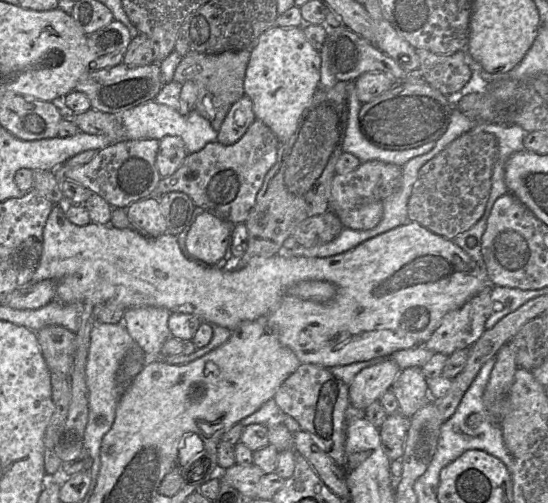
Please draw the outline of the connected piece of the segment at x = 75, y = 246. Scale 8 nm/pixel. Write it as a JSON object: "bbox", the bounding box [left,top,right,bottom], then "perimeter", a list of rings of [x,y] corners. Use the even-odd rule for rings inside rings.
{"bbox":[31,201,491,368],"perimeter":[[[67,201],[65,205],[55,204],[48,216],[43,230],[43,251],[39,265],[31,281],[52,280],[56,283],[55,300],[63,304],[82,304],[85,300],[98,300],[102,304],[122,304],[127,309],[135,307],[160,307],[166,308],[171,313],[188,313],[199,316],[203,322],[218,325],[233,331],[244,321],[253,321],[260,317],[266,317],[269,326],[276,333],[280,342],[291,349],[301,364],[316,364],[326,368],[338,365],[348,365],[355,362],[368,361],[377,357],[389,357],[393,353],[424,345],[440,326],[443,317],[452,310],[463,306],[468,300],[491,285],[484,271],[464,250],[458,247],[452,240],[435,234],[417,222],[408,221],[405,224],[371,238],[355,248],[325,258],[320,257],[284,257],[276,254],[270,257],[261,257],[252,260],[246,267],[240,270],[218,269],[200,265],[195,258],[190,257],[183,251],[177,241],[177,236],[164,233],[158,237],[142,235],[130,229],[118,229],[111,225],[102,225],[90,222],[85,226],[71,223],[65,216]],[[301,281],[327,281],[337,288],[336,296],[327,302],[314,302],[304,300],[289,293],[292,286]]]}

